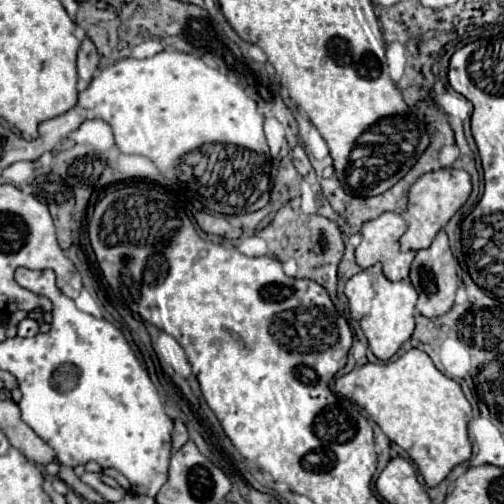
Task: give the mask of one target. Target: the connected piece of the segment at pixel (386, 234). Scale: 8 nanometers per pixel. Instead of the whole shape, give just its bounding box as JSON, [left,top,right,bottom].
[356,211,414,281]

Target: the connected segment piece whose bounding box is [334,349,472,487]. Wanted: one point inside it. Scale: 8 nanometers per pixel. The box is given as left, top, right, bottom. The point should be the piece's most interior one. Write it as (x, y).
(425, 412)

